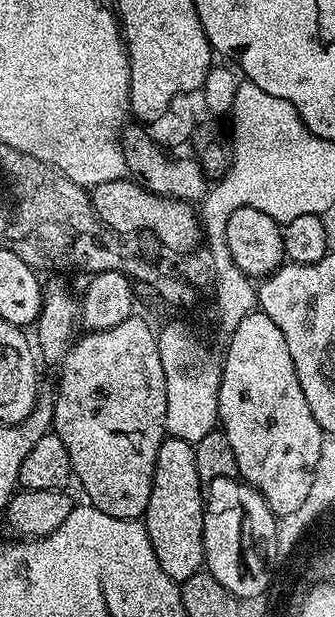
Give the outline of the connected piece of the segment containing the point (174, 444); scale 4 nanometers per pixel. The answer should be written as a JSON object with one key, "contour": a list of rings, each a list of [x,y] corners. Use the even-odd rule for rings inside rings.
{"contour":[[[167,436],[156,455],[152,495],[144,514],[146,534],[156,551],[156,563],[176,582],[184,582],[203,568],[204,555],[204,483],[196,471],[196,455],[191,442]]]}

